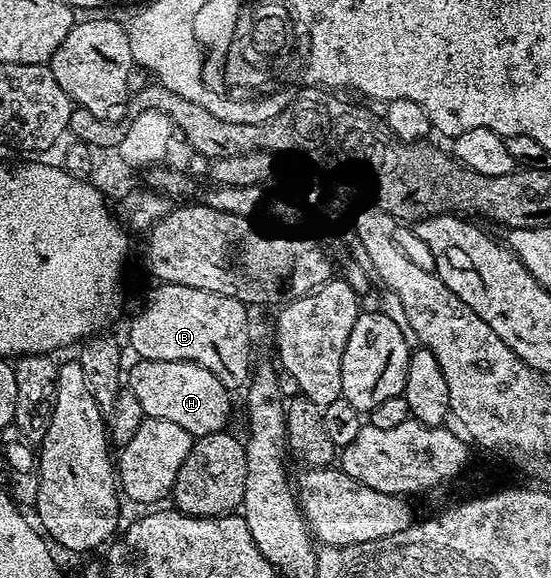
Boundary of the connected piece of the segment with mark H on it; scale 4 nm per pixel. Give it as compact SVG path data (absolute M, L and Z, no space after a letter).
M139 360L134 363L136 366L126 371L125 386L126 389L133 392L133 396L137 396L137 401L141 404L144 415L149 418L160 418L161 420L170 420L173 424L185 428L185 432L189 432L192 439L201 436L209 436L210 434L221 434L228 429L227 421L231 418L231 398L232 391L225 388L225 384L221 384L221 380L217 380L217 376L213 376L213 372L209 372L209 368L201 368L201 364L193 364L192 362L166 362L165 360Z

